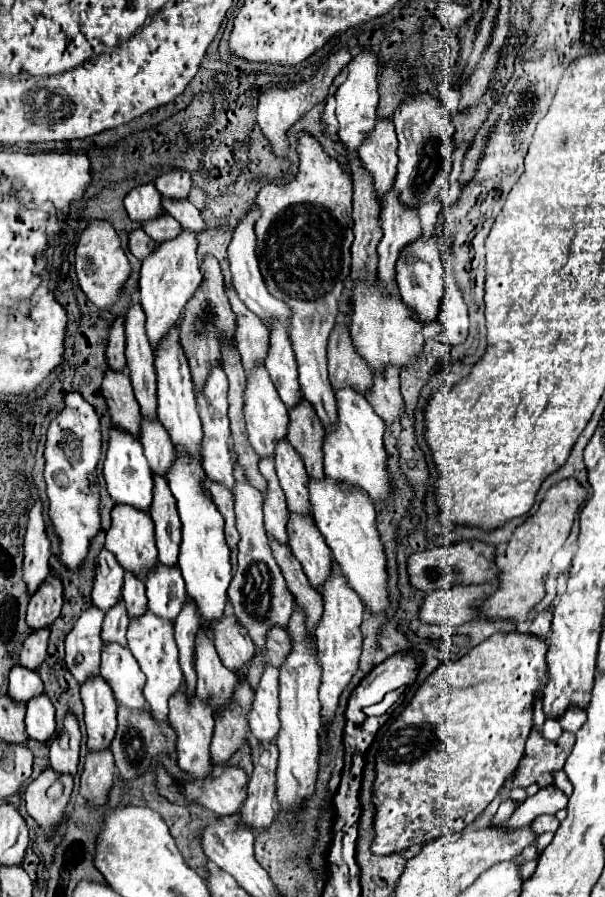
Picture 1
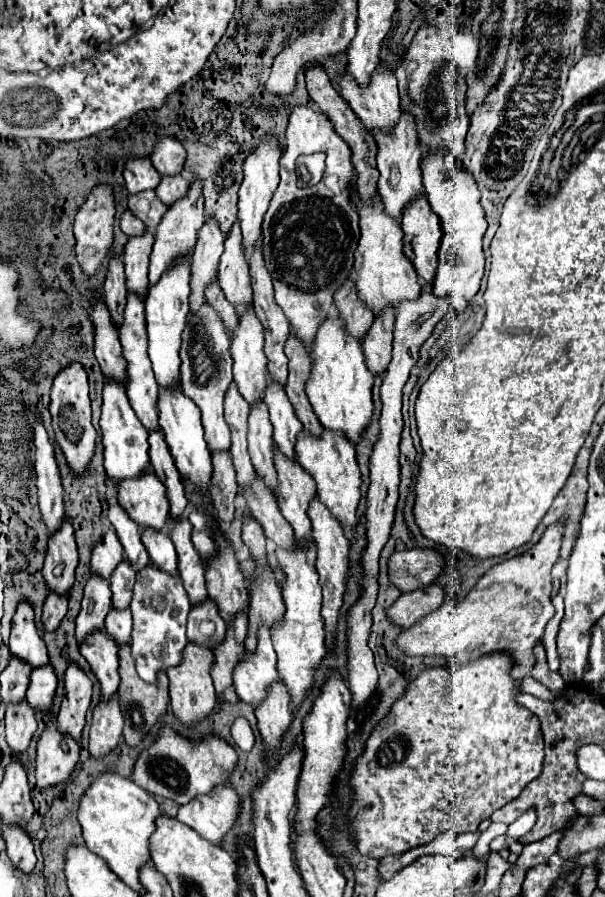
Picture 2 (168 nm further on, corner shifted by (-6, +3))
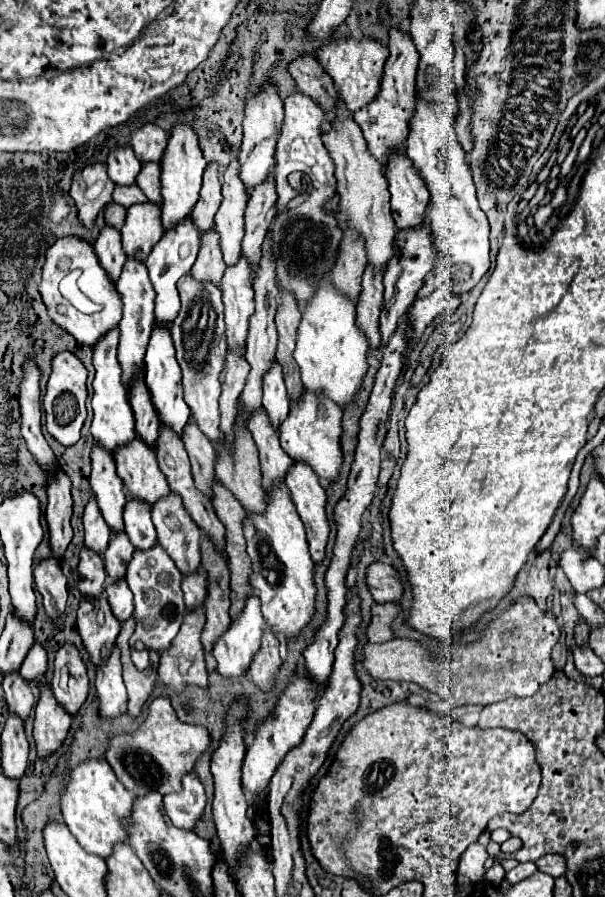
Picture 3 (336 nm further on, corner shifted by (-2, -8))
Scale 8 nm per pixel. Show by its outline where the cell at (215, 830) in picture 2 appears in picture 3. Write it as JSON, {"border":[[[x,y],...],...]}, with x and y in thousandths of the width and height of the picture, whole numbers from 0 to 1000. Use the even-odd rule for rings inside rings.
{"border":[[[321,863],[304,865],[298,883],[271,887],[271,903],[294,923],[317,925],[321,916],[334,910],[337,899],[340,899],[337,876]]]}

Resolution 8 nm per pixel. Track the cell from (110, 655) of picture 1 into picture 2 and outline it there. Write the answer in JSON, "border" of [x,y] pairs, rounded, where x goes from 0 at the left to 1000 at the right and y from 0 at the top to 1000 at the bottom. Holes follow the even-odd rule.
{"border":[[[182,679],[175,688],[175,708],[192,715],[192,719],[212,719],[215,717],[215,703],[218,703],[218,688],[215,679],[192,681]]]}

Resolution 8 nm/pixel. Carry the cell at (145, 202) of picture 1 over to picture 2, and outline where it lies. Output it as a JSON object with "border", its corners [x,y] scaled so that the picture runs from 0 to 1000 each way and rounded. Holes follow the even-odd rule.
{"border":[[[221,177],[208,182],[205,200],[212,215],[225,217],[231,213],[258,211],[258,204],[264,204],[264,193],[258,193],[248,177]]]}

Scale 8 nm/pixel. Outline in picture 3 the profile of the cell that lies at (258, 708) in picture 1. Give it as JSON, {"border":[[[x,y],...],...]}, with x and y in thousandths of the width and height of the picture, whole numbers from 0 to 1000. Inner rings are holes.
{"border":[[[410,662],[400,682],[380,693],[377,702],[354,718],[354,734],[360,749],[377,756],[400,754],[417,731],[430,722],[430,709],[436,700],[436,687],[430,682],[430,669],[423,662]]]}

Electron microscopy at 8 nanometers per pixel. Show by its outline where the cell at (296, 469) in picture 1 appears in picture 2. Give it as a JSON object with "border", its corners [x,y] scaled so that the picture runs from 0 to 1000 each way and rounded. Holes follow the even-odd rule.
{"border":[[[450,427],[436,443],[443,456],[446,456],[446,469],[453,474],[453,492],[460,494],[460,501],[483,514],[489,514],[489,492],[493,483],[502,478],[499,472],[489,467],[486,456],[473,443],[469,431],[460,427]]]}

